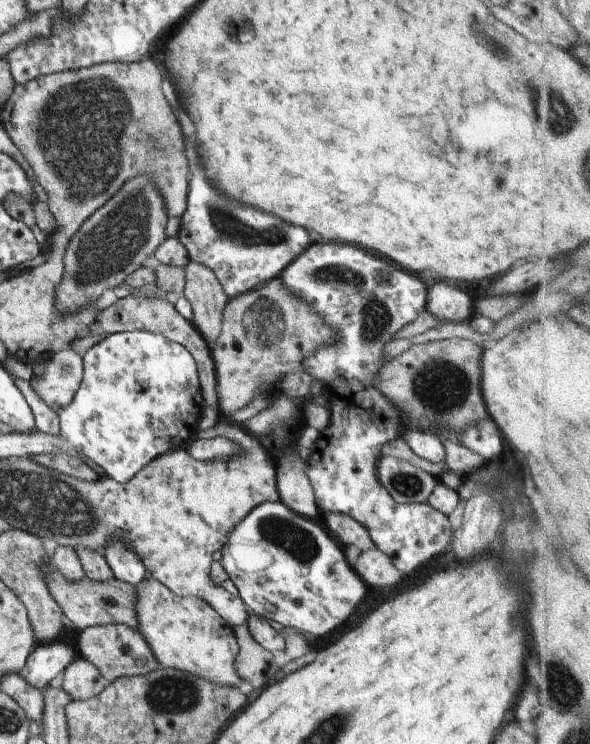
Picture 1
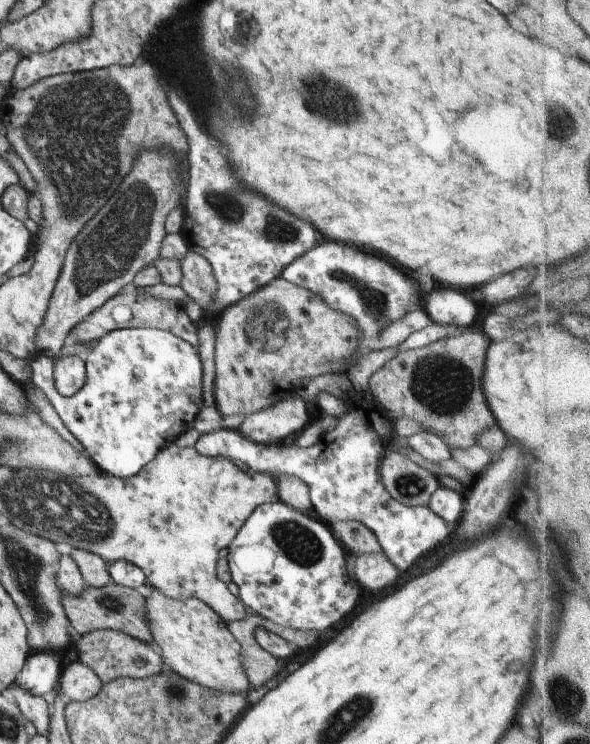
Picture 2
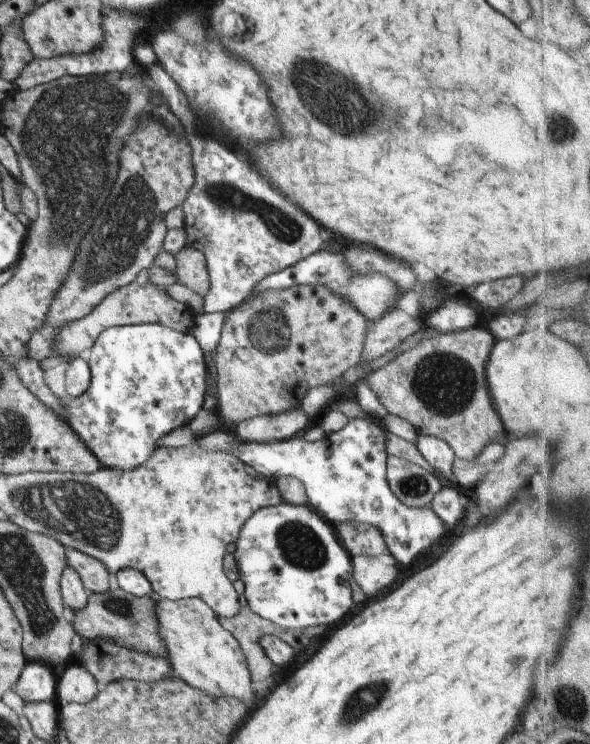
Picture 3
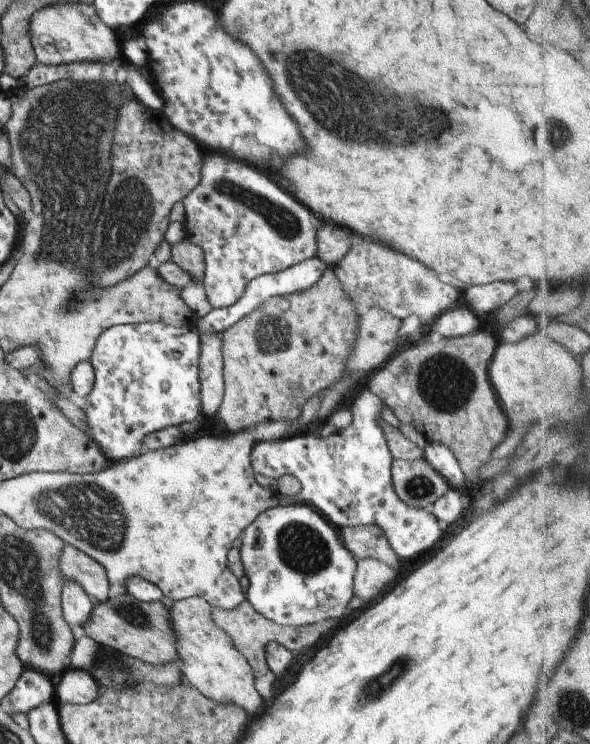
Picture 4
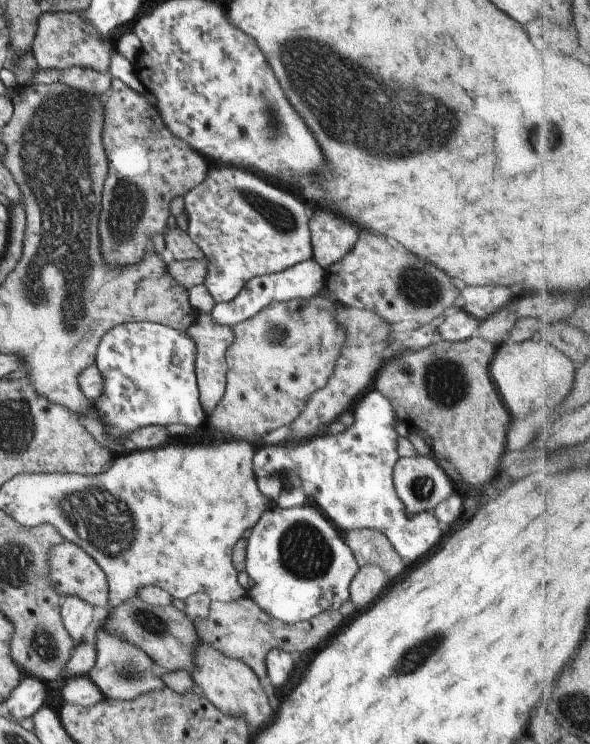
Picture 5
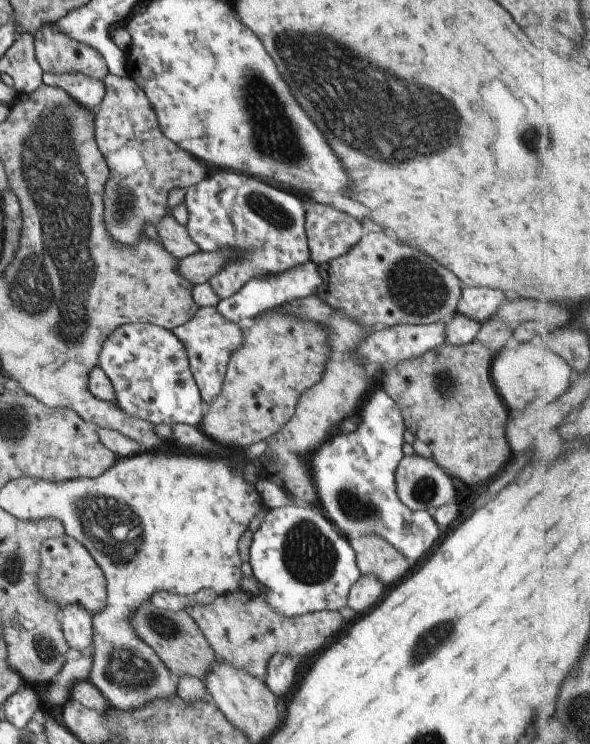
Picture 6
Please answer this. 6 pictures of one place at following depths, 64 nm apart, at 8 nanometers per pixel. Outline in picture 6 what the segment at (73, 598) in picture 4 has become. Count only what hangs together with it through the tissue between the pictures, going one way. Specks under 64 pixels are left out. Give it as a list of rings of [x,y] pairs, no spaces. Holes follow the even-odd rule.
[[[74,603],[63,606],[61,627],[74,654],[92,655],[93,651],[93,614]]]

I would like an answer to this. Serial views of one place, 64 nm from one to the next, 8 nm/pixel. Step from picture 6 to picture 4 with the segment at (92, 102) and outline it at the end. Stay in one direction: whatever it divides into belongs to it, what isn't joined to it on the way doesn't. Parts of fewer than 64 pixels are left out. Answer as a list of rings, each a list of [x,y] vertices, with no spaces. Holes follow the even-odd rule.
[[[122,28],[114,29],[113,35],[115,41],[119,44],[118,57],[114,57],[113,61],[76,61],[56,66],[36,62],[23,77],[17,79],[18,86],[31,89],[62,79],[68,79],[76,83],[80,82],[80,84],[88,84],[94,81],[102,85],[118,82],[119,69],[123,65],[123,60],[126,60],[122,52],[122,44],[127,37],[126,30]]]

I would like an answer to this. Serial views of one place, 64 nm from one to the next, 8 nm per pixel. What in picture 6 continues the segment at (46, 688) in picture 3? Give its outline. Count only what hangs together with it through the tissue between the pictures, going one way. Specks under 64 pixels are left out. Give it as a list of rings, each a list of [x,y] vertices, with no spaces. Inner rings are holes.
[[[25,685],[21,691],[9,696],[3,704],[6,720],[18,728],[26,728],[31,718],[39,716],[42,707],[42,700],[33,689],[32,685]]]

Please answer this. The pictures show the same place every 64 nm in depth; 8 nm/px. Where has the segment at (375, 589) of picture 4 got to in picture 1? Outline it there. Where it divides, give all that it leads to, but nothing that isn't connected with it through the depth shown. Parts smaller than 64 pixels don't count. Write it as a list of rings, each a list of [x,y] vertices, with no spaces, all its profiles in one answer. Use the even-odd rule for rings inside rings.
[[[376,547],[363,550],[353,567],[362,580],[372,588],[392,588],[404,580],[391,558]]]

